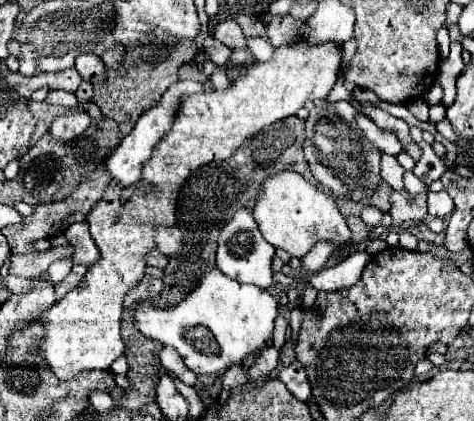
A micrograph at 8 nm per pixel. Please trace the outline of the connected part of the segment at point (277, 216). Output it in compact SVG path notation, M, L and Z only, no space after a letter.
M283 171L279 175L273 175L271 179L267 179L267 183L261 187L261 191L257 195L253 217L267 243L271 243L275 249L283 249L291 257L299 257L299 259L315 243L329 241L337 247L337 251L329 257L329 265L335 265L339 261L337 253L351 239L347 221L339 213L333 197L327 195L325 191L313 187L309 181L305 181L299 173L293 173L293 171Z

